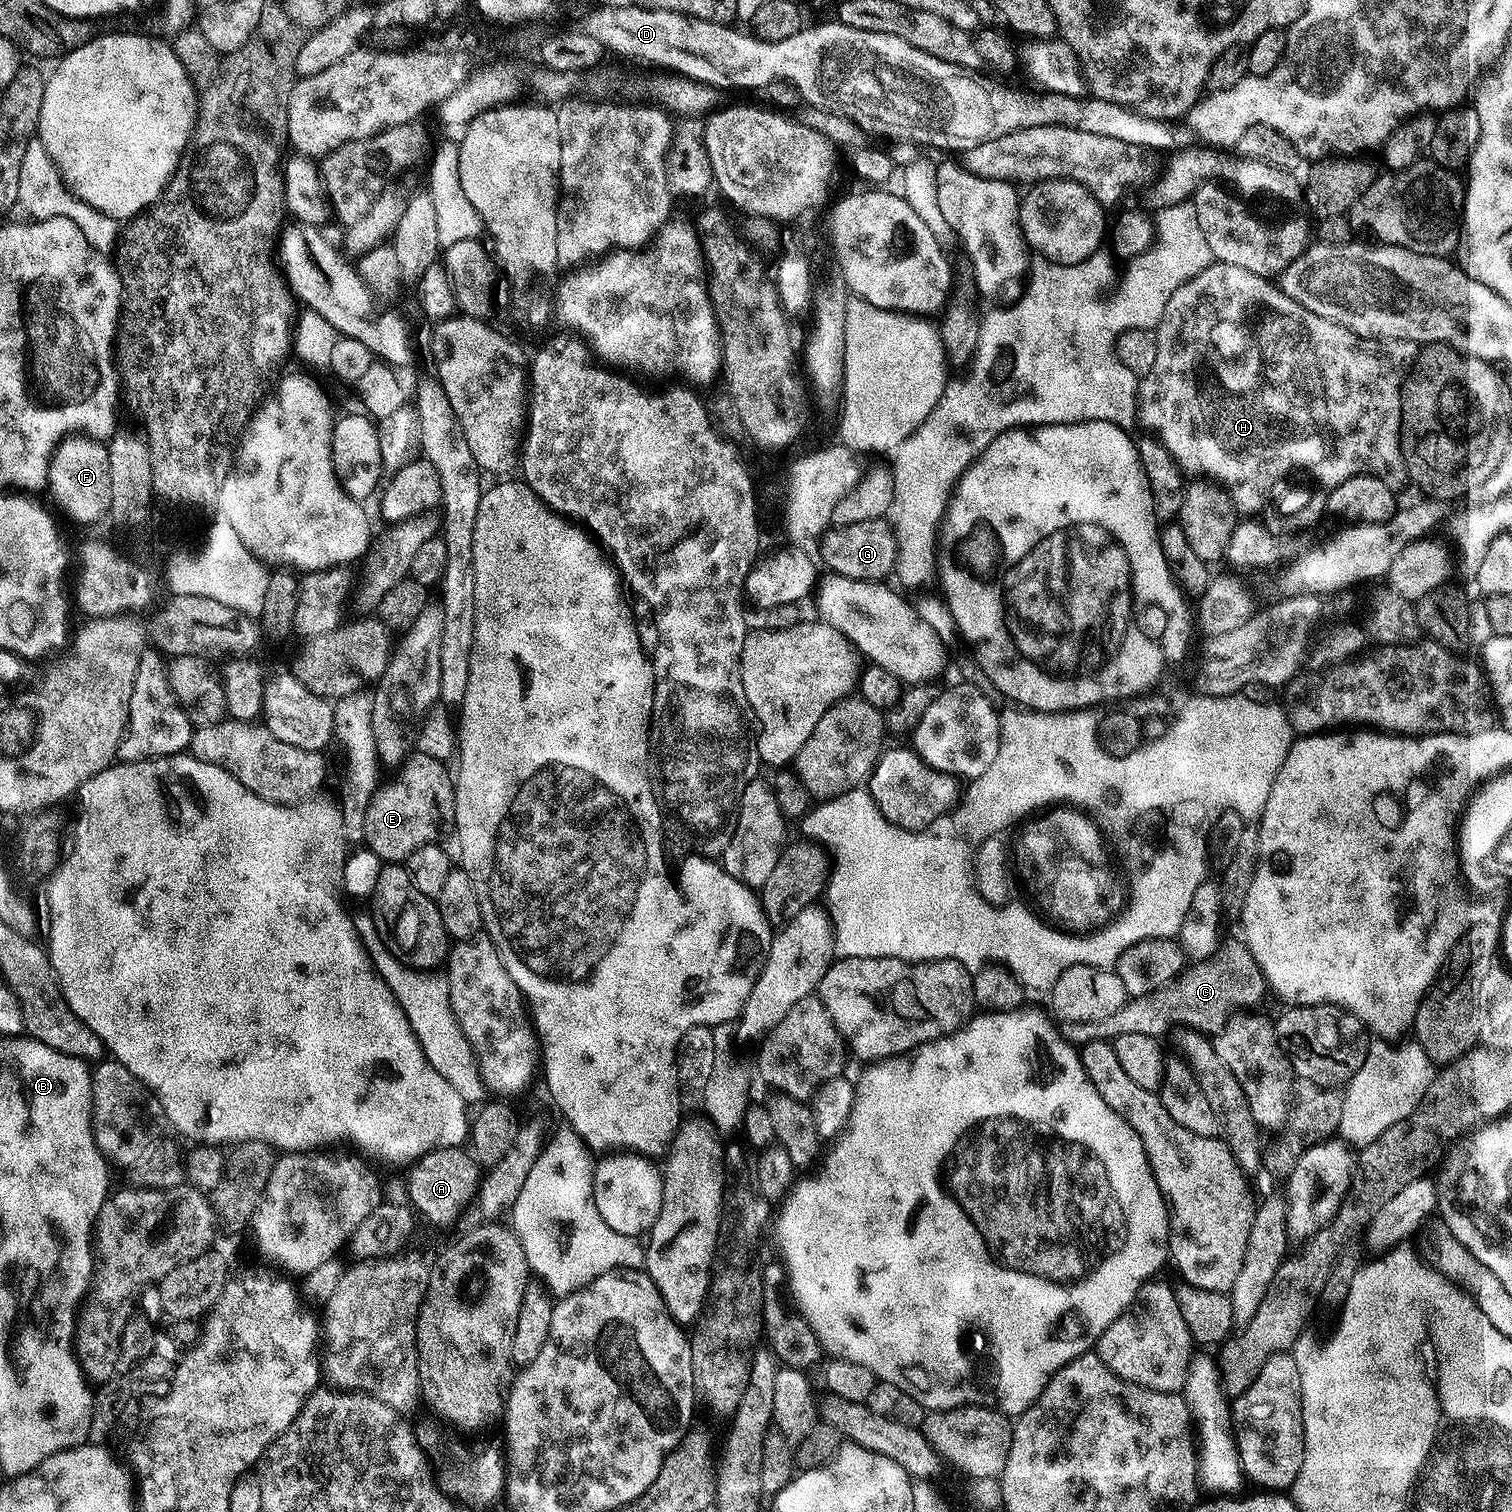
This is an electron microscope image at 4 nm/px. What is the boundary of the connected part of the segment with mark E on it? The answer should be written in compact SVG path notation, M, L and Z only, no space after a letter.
M413 751L399 765L400 773L389 784L381 783L370 798L365 818L363 843L382 862L404 862L418 846L443 841L443 836L453 831L456 822L456 789L453 777L447 772L445 761L435 760L426 754Z

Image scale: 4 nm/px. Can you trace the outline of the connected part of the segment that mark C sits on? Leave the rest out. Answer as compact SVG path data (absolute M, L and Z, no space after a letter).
M1240 938L1225 939L1210 958L1189 963L1170 982L1166 982L1166 986L1158 986L1158 990L1150 990L1150 994L1125 1000L1121 1008L1110 1014L1110 1018L1102 1018L1099 1022L1063 1022L1059 1030L1064 1041L1073 1046L1083 1046L1095 1040L1111 1042L1122 1034L1150 1034L1160 1038L1167 1028L1170 1030L1175 1026L1215 1034L1237 1010L1256 1006L1264 992L1266 996L1264 975L1247 944Z

